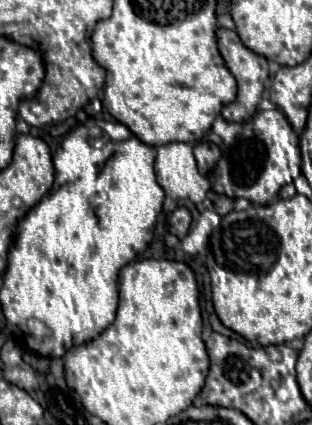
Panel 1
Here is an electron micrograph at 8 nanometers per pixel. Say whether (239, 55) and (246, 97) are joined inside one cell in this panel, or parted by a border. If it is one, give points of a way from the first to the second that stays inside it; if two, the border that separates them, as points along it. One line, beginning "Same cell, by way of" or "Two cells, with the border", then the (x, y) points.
Same cell, by way of (236, 66)

